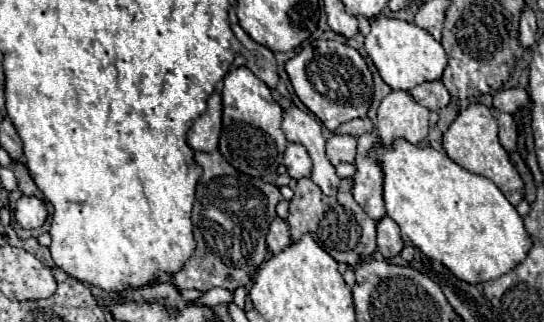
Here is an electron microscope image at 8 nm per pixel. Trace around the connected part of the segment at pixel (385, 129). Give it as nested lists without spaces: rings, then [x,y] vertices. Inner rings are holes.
[[[391,91],[379,105],[377,129],[385,147],[393,147],[397,139],[405,139],[413,145],[421,143],[429,133],[429,111],[409,97],[407,91]]]

